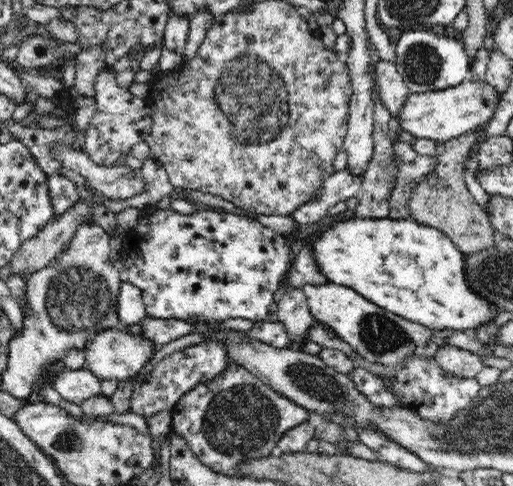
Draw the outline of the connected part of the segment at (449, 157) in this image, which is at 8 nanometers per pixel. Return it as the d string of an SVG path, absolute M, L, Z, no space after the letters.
M487 124L444 142L441 153L435 157L437 160L435 171L419 179L416 186L410 189L410 198L406 205L410 219L426 226L436 227L465 255L492 247L496 232L488 213L471 196L464 180L467 154L482 132L484 134L486 127Z

